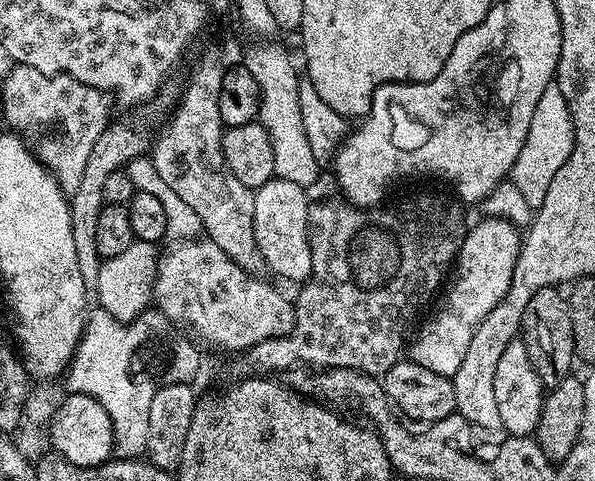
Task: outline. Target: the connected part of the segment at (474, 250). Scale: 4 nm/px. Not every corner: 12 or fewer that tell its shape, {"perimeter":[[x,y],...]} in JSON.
{"perimeter":[[484,216],[463,238],[443,306],[409,360],[454,378],[505,298],[520,230]]}

